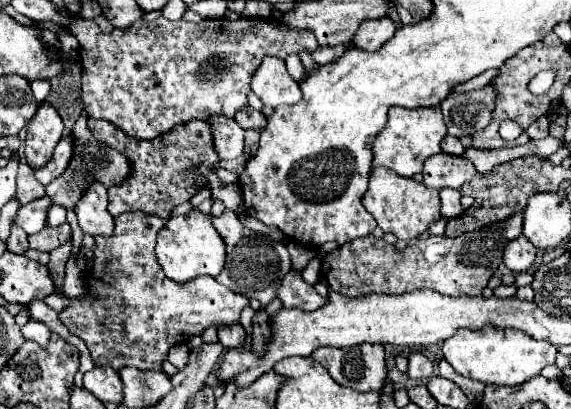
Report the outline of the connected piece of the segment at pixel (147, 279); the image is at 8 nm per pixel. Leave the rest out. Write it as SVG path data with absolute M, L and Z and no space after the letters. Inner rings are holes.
M130 211L114 221L114 235L96 239L94 267L86 277L94 301L76 301L76 307L66 307L60 313L60 321L86 343L96 365L108 365L116 371L126 365L160 371L172 345L188 343L190 337L202 335L210 325L240 323L240 313L250 303L248 297L230 291L214 277L176 283L164 275L154 255L156 233L164 225L160 217Z

